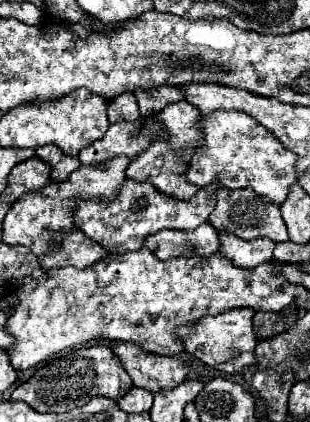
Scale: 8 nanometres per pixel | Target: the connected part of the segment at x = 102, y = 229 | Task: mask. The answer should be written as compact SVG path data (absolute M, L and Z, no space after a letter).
M126 180L126 184L120 186L116 198L110 202L96 200L96 198L88 198L88 200L76 198L74 200L76 202L74 224L90 240L96 240L100 246L104 246L106 252L110 252L110 254L132 252L142 246L142 242L148 234L156 234L158 230L164 230L164 228L194 230L196 226L204 224L216 204L216 200L214 200L216 188L218 188L218 184L212 184L212 186L198 190L198 194L192 200L176 200L176 198L168 198L166 194L160 194L148 182Z

